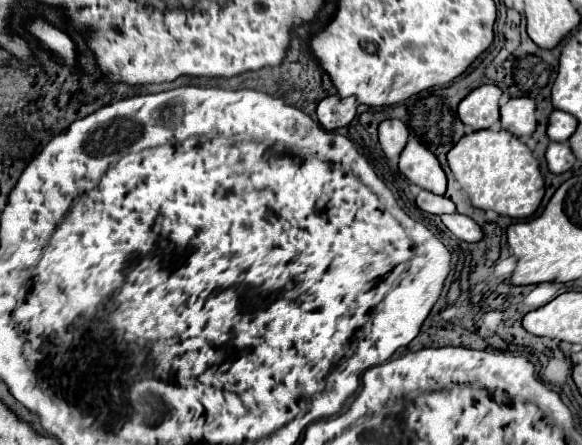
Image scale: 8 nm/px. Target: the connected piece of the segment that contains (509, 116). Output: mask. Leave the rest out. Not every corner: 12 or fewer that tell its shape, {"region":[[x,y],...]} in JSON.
{"region":[[511,98],[501,126],[517,138],[535,132],[535,100]]}

